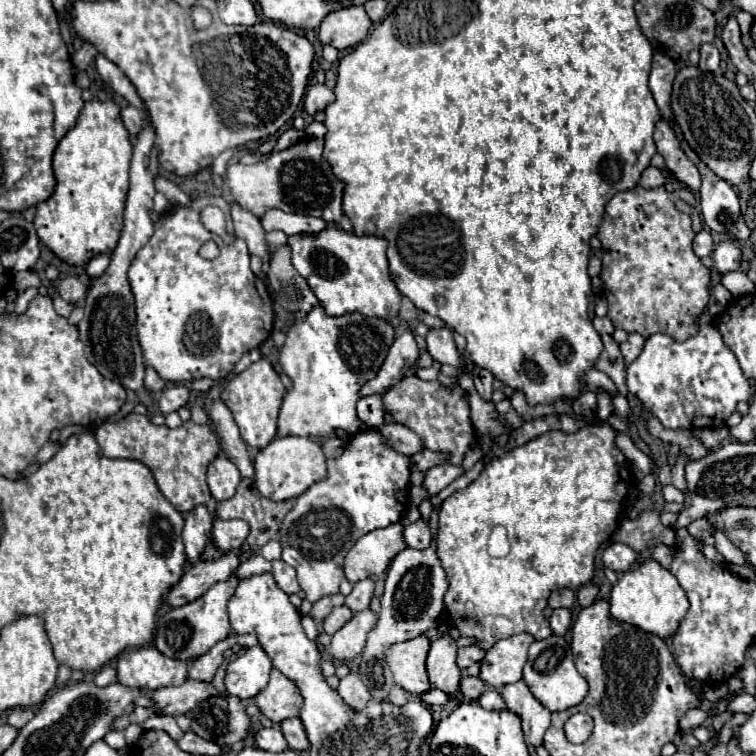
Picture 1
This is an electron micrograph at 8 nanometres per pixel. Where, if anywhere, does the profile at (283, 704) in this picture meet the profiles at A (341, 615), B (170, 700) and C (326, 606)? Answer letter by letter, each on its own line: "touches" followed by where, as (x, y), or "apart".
A: apart
B: apart
C: apart

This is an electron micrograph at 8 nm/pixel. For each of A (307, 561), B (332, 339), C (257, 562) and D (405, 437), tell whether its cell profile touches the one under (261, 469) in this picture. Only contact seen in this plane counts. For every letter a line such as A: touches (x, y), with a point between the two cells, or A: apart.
A: touches (315, 482)
B: touches (298, 435)
C: apart
D: apart

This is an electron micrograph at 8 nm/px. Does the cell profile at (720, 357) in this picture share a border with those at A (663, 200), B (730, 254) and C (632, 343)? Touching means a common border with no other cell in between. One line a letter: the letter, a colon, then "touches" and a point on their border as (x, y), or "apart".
A: touches (675, 338)
B: apart
C: touches (638, 355)

